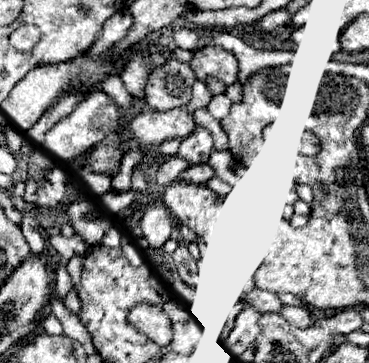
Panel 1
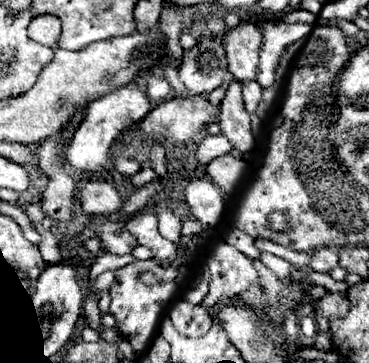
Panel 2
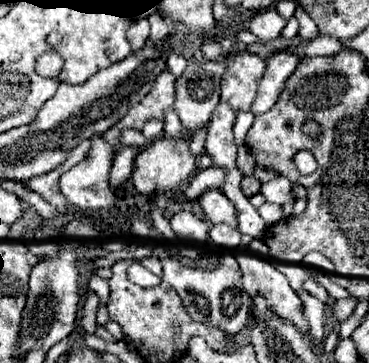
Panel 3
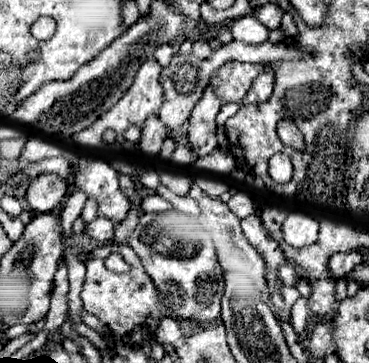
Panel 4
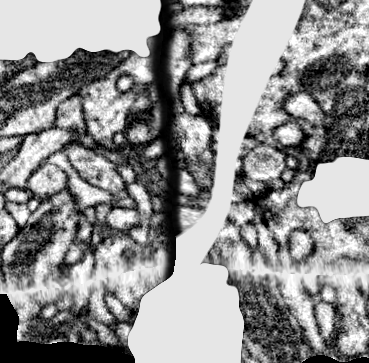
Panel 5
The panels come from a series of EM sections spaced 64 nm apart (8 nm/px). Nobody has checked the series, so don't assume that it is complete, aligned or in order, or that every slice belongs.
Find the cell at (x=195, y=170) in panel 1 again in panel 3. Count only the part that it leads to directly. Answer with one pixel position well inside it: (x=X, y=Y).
(x=251, y=186)

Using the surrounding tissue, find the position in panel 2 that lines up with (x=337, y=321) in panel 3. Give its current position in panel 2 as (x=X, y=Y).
(x=310, y=305)

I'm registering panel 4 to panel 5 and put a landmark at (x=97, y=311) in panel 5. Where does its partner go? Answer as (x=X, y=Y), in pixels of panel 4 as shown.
(x=77, y=326)

